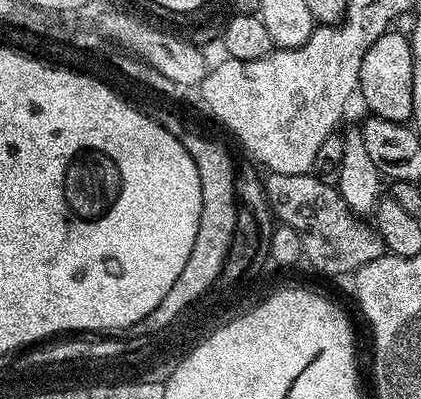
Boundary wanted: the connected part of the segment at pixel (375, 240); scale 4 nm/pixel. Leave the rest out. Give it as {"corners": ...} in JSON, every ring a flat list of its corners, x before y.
{"corners":[[268,173,264,179,264,195,271,214,276,214,281,224,294,229,300,235,302,255,318,270,329,267,332,271,348,271,385,254,382,237,348,207,340,192,331,182,315,173,287,175]]}

